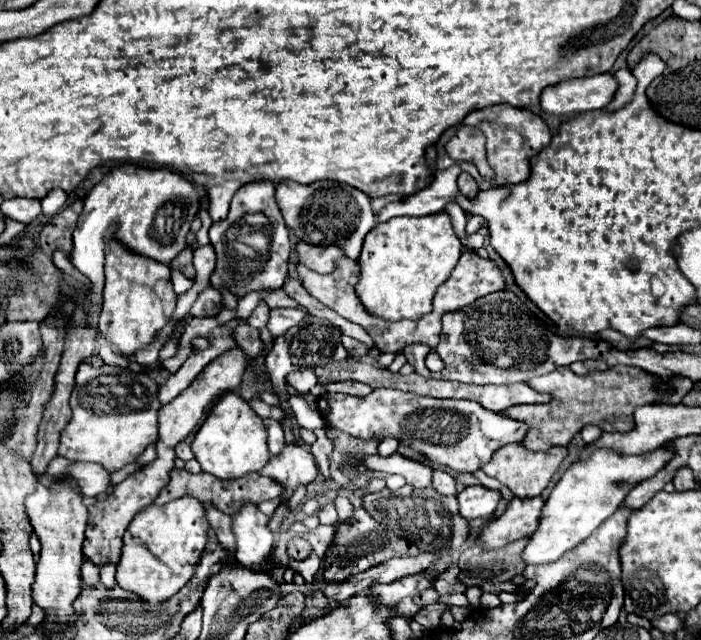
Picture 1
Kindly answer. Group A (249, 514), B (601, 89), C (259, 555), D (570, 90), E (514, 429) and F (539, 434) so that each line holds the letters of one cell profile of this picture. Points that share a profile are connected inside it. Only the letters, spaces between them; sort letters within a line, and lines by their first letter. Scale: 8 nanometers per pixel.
A C
B D
E
F

